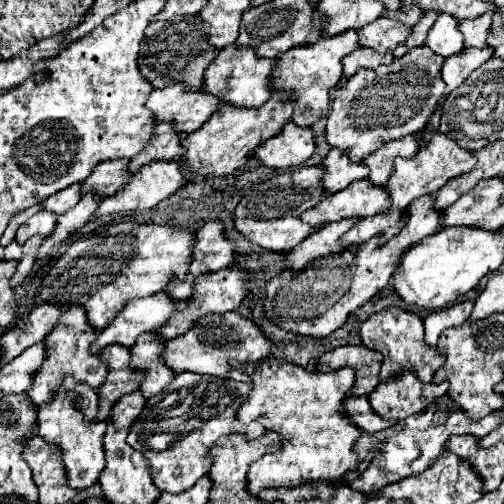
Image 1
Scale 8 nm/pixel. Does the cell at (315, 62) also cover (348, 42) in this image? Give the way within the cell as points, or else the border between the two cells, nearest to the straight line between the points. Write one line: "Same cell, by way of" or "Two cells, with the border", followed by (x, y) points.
Same cell, by way of (333, 60)

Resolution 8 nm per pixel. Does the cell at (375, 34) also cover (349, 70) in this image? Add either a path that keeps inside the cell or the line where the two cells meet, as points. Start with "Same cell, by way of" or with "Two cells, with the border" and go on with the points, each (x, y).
Two cells, with the border (361, 48), (367, 47), (373, 49), (374, 51), (380, 52), (381, 54), (392, 52)

